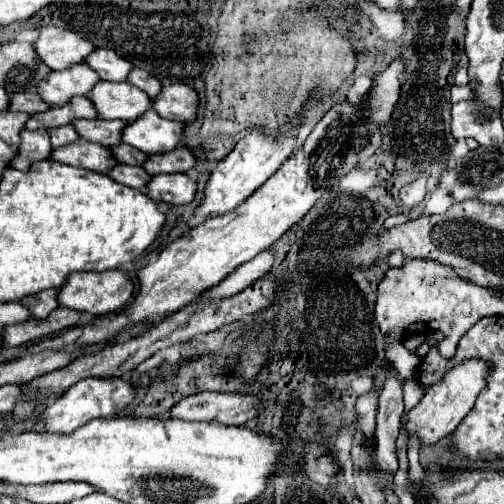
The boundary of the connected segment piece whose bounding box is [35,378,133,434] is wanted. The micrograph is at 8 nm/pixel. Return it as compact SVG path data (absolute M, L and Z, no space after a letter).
M85 378L85 380L77 382L75 386L71 386L63 396L53 400L53 404L49 404L49 408L45 408L41 412L41 416L45 416L45 424L37 424L35 430L45 430L45 432L53 432L53 434L71 434L71 432L75 432L75 428L81 428L83 424L87 424L93 418L117 416L131 400L133 400L131 382L125 382L125 380L109 382L103 378Z

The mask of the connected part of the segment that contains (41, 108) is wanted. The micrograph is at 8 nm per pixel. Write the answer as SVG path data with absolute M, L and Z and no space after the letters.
M21 92L21 94L15 94L13 100L11 100L11 110L13 112L27 112L27 114L37 114L37 112L45 112L49 110L51 106L41 100L39 94L31 94L31 92Z

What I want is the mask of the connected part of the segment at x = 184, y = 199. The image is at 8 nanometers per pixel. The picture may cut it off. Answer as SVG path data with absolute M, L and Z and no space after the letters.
M157 174L151 178L147 186L149 198L167 204L189 204L195 198L197 182L191 180L187 174Z

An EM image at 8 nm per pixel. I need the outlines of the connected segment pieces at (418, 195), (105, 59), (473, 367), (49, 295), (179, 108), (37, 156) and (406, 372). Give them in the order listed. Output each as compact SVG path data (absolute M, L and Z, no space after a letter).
M421 176L421 178L415 180L413 184L401 188L399 198L401 198L401 202L403 202L403 206L405 206L407 210L411 210L411 208L417 206L419 202L423 202L423 198L425 198L425 184L427 184L427 178Z
M95 50L87 58L87 64L101 76L101 80L109 82L127 82L129 72L133 70L133 64L113 50Z
M469 358L469 360L463 360L461 364L453 366L437 384L433 384L433 388L427 390L427 394L421 398L421 402L409 412L407 432L415 434L419 438L419 442L423 442L423 444L435 444L441 438L445 438L447 434L451 434L461 424L461 420L471 412L479 392L487 384L489 370L491 370L491 366L481 358Z
M51 288L51 290L39 292L39 294L21 298L21 304L27 304L27 308L31 310L31 314L35 318L45 318L45 316L49 316L51 310L57 310L59 308L57 294L59 294L59 288Z
M187 84L165 86L163 92L153 100L153 110L167 118L179 122L193 122L199 110L199 94Z
M23 130L21 132L21 144L17 150L19 150L19 154L11 162L11 166L21 170L21 172L29 170L33 162L47 160L49 152L53 150L53 146L49 142L49 132L47 130L35 130L35 132Z
M387 340L387 356L389 360L395 364L395 368L399 370L401 376L405 378L411 378L415 374L415 368L419 366L421 358L419 356L413 356L409 354L401 342L393 342L393 340Z

